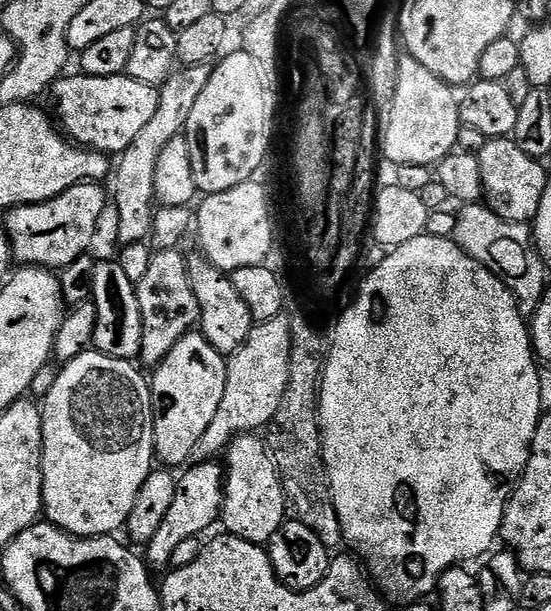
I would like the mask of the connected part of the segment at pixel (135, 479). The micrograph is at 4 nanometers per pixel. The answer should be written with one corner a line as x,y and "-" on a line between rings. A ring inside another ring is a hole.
88,351
60,368
53,391
42,398
43,513
51,524
75,537
118,534
126,526
133,503
137,503
141,483
156,464
151,386
142,371
130,361

